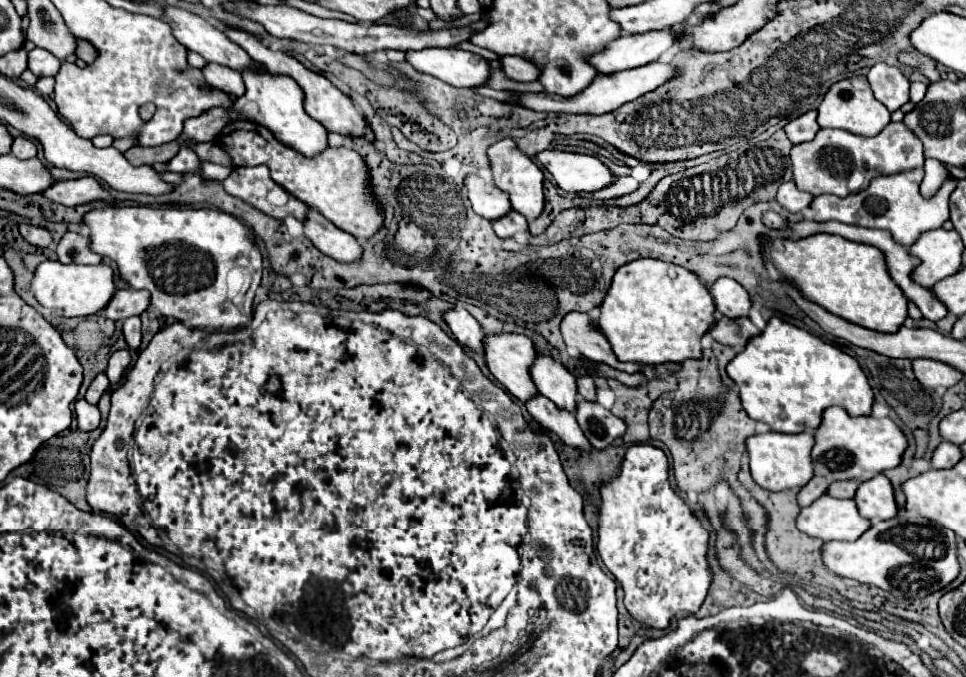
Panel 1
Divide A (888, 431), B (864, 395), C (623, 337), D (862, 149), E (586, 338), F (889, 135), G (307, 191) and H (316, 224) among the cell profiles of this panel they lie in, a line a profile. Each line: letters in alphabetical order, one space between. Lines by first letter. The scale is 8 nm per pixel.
A
B
C
D F
E
G
H

